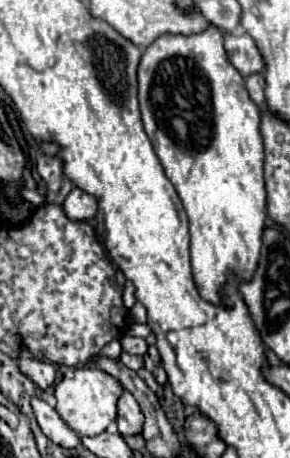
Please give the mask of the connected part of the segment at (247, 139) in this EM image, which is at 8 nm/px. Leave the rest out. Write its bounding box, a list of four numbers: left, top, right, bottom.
[137,24,265,304]

